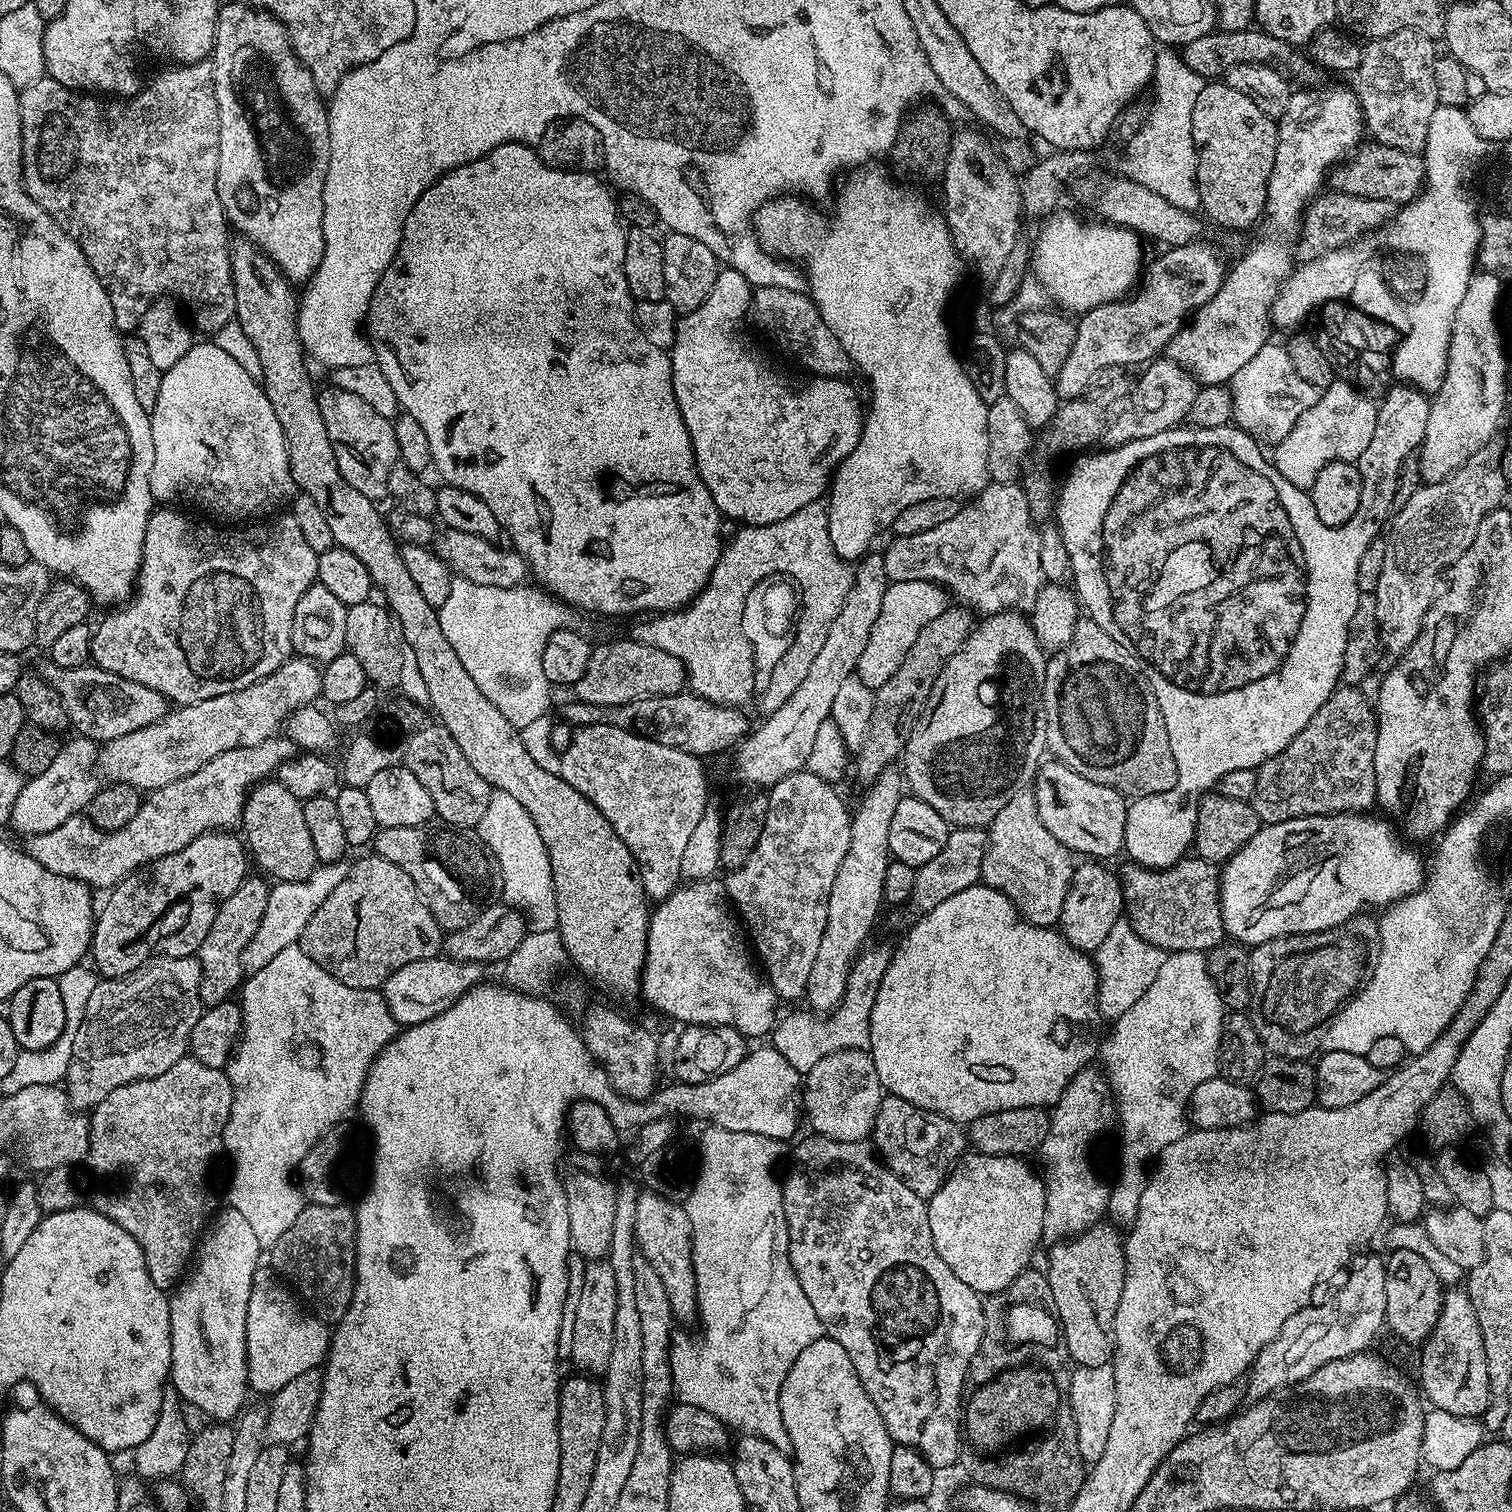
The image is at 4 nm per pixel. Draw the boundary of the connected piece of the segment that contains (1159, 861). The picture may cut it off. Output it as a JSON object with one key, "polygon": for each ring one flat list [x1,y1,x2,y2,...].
{"polygon":[[1178,778,1175,791,1180,794,1137,796,1129,803,1126,814,1126,834,1123,851,1133,865,1142,868,1169,868,1189,855,1196,839,1198,806,1206,792,1191,792,1185,796,1184,778]]}

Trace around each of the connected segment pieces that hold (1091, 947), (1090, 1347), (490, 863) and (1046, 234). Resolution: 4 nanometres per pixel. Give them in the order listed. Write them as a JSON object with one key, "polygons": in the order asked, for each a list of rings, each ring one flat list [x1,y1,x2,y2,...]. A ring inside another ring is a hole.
{"polygons":[[[1080,862,1072,869,1070,890,1066,890,1066,902,1062,902,1062,914,1058,931,1061,936,1078,950,1095,954,1098,946,1110,934,1114,922,1118,922,1124,915,1124,885,1121,879,1104,868,1100,862]],[[1101,1222,1079,1232,1071,1240,1053,1244,1047,1249,1046,1275,1050,1294,1054,1298,1054,1311,1060,1321,1060,1331,1072,1356,1073,1365,1082,1368,1102,1366,1111,1361,1112,1352,1116,1349,1114,1318,1118,1314,1118,1302,1124,1285,1124,1241,1121,1229,1115,1223]],[[428,824,422,826,390,826,380,828,377,831,374,841,375,855,386,858,386,862,394,862,394,866,402,866,406,874,410,874,410,882,420,891,420,896,426,902,426,906,434,914,434,918,439,922,441,929,445,933,458,930,490,905,497,903,502,892,502,878,500,877,500,867,494,858,494,854,488,851,479,839,470,837,463,831,451,826,439,826,432,828]],[[1049,215,1043,221,1044,229,1036,240,1032,268,1036,271,1033,272,1035,279,1051,299,1053,296,1061,304,1057,304,1061,309,1083,314,1096,306,1123,300,1137,287,1142,276,1142,240,1137,233,1104,222,1079,224,1070,216,1056,215]]]}

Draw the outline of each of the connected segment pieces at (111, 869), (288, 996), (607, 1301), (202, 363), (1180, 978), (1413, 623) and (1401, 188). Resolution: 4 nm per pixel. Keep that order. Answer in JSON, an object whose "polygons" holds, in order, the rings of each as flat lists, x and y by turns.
{"polygons":[[[284,734,271,736,266,742,258,742,258,746,246,746,226,750,226,754,218,754,218,758,210,758,206,766,198,766,194,774,186,774,178,782,170,782,170,786,155,788,153,792,143,797,138,814,122,826,122,830,107,832,96,828,94,822,88,820,87,815,71,816,62,822,62,826,54,826,46,834,38,834,27,841,26,851,34,862,38,862,46,870,59,876,73,876,93,890,111,890,120,884,133,872,149,865,162,856,169,856,182,850,191,840,198,838,204,832,213,830,232,830,243,821,244,804,248,801,249,791,258,784,264,783,275,773,277,766,283,760,289,760,297,755,298,744,295,739,287,740]],[[299,943,286,946,286,950,282,950,274,959,266,962,262,970,251,973,243,981,238,996,241,996,238,1003,244,1016,244,1026,238,1047,226,1068,228,1081,232,1087,232,1109,224,1127,224,1150,227,1159,232,1159,232,1185,228,1188,227,1203,234,1210,238,1210,238,1214,248,1219,261,1249,268,1250,278,1242,278,1238,282,1238,282,1234,286,1234,286,1230,290,1230,290,1226,294,1226,294,1221,298,1219,298,1214,305,1206,304,1193,300,1191,294,1179,294,1173,299,1169,301,1160,306,1158,308,1151,327,1132,333,1131,343,1120,354,1116,360,1107,360,1095,364,1089,366,1074,375,1062,376,1055,398,1035,398,1025,390,1014,390,1006,386,1006,383,991,374,988,355,988,346,986,346,982,338,982,338,978,334,978,325,968,318,966,318,962,314,962,314,958,310,958,310,954,306,954]],[[604,1260,584,1265,584,1277,578,1294,578,1310,574,1310,574,1330,566,1348,572,1351,572,1364,577,1373,593,1378,603,1377,614,1345,614,1310,617,1305,614,1271]],[[200,342,193,343,192,349,188,351,179,362,174,362,174,366,170,366,163,372,162,374,162,386,158,390,158,406,154,406,154,410,151,412,152,418,152,433,154,434,154,466,150,466,150,490,152,491,152,499,153,501,159,502,161,505,168,506,175,502,177,505,180,504,189,504,192,508,197,508,200,512,205,512,205,517,215,518,220,522,252,522,257,518,264,518,267,512,275,513,277,510,275,508,280,508,289,503,293,499,294,485,292,483,292,475,288,473,288,451,286,450,286,442,284,441,284,435,282,434,282,426,278,426,278,414,274,414,274,406,270,406,270,398,266,398,266,394,264,393,263,387,258,383,258,380,254,377,251,377,250,374,247,373,247,370,239,364,234,358,230,356,230,354,226,354,225,351,220,350,219,346,215,342,208,342,208,344,200,344]],[[1194,950,1167,953,1146,994,1111,1028,1112,1033,1103,1037,1098,1049,1116,1105,1118,1132,1120,1128,1120,1169,1111,1181,1107,1215,1117,1225,1130,1226,1136,1220,1142,1190,1148,1185,1149,1165,1170,1142,1178,1142,1189,1131,1190,1094,1217,1075,1220,1066,1226,1009,1208,973,1207,955]],[[1493,442,1478,450,1442,482,1424,484,1391,517,1386,563,1375,591,1380,642,1388,656,1403,656,1414,638,1418,638,1426,610,1435,602,1446,570,1474,542,1482,518,1505,503,1504,495,1510,492,1510,485,1504,477,1502,448,1498,444]],[[1364,142,1347,159,1329,171,1326,184,1334,192,1345,192,1362,198,1386,199,1387,202,1403,206,1424,191,1424,161,1411,152,1394,150,1385,144]]]}

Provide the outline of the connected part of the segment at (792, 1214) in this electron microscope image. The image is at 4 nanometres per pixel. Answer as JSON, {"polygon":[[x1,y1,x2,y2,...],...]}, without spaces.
{"polygon":[[808,1134,805,1140,799,1140,795,1141,795,1144,797,1143,796,1149,792,1152,792,1169,789,1170,788,1177,783,1177,782,1180,784,1213,786,1214,786,1226,788,1227,788,1257,794,1266,794,1274,798,1278,798,1282,802,1282,802,1290,806,1294,806,1298,810,1298,810,1306,814,1306,814,1310,818,1314,820,1324,824,1327,824,1336,829,1340,838,1342,838,1346,842,1346,842,1350,846,1350,846,1354,850,1354,850,1362,854,1362,854,1370,858,1374,866,1394,870,1394,870,1402,874,1402,874,1406,878,1406,878,1414,882,1414,882,1422,886,1422,886,1430,890,1434,890,1438,896,1444,905,1444,914,1450,918,1450,918,1454,922,1454,922,1458,926,1458,926,1462,932,1469,941,1470,940,1468,948,1468,955,1460,957,1463,962,1456,962,1397,966,1392,968,1365,971,1364,973,1356,980,1349,982,1334,984,1333,984,1306,981,1293,974,1291,970,1286,966,1286,966,1282,962,1282,962,1278,958,1278,954,1274,954,1270,950,1270,950,1266,946,1266,946,1262,942,1262,942,1258,938,1258,938,1250,934,1250,934,1238,930,1234,930,1218,928,1217,928,1206,925,1197,914,1194,914,1190,910,1190,910,1186,906,1186,906,1182,902,1182,902,1178,898,1178,892,1173,888,1165,878,1159,871,1143,863,1140,858,1142,838,1142,834,1138,826,1138,825,1136,817,1136,815,1134]]}

